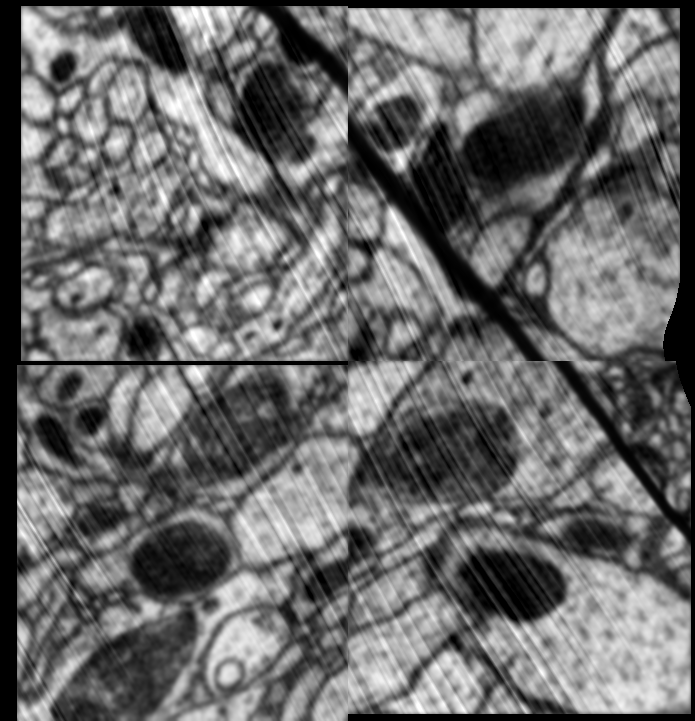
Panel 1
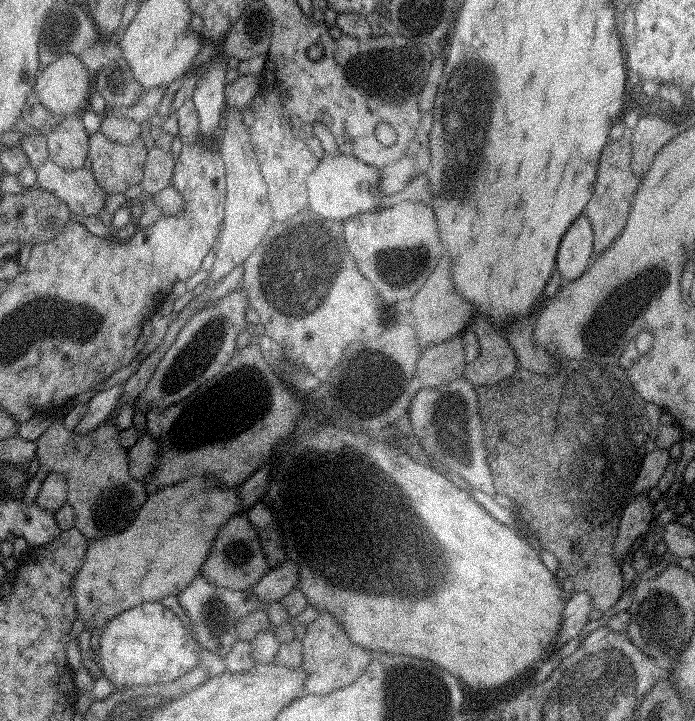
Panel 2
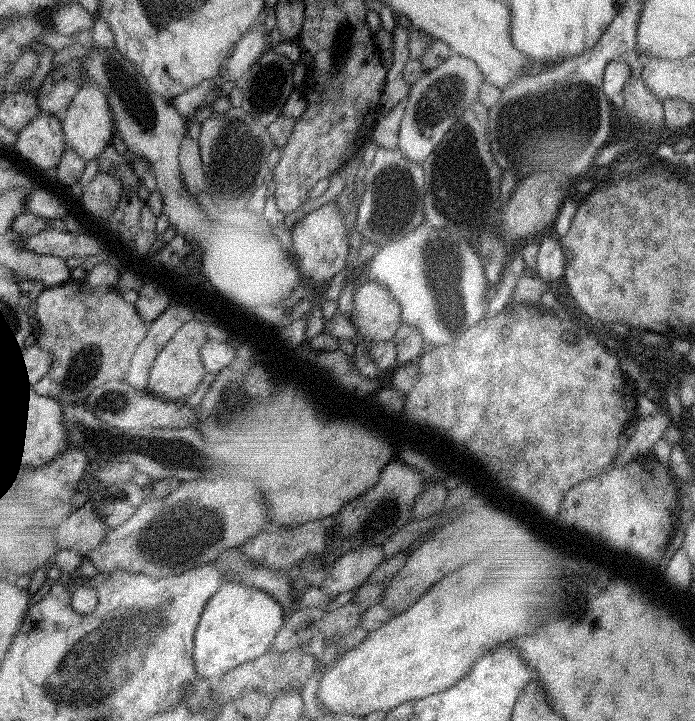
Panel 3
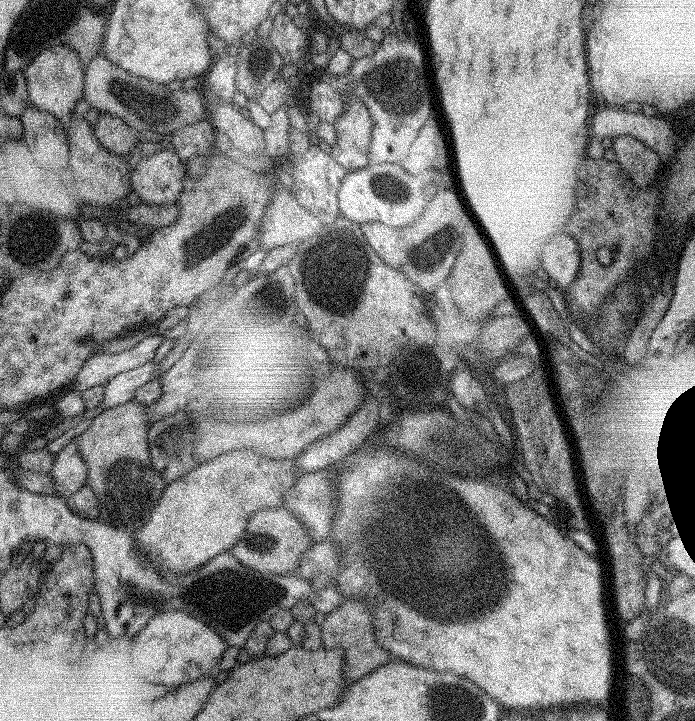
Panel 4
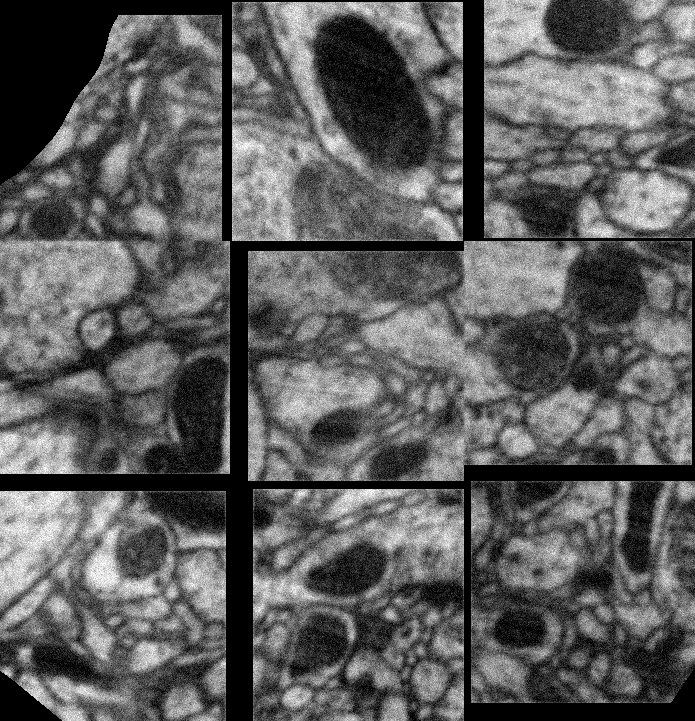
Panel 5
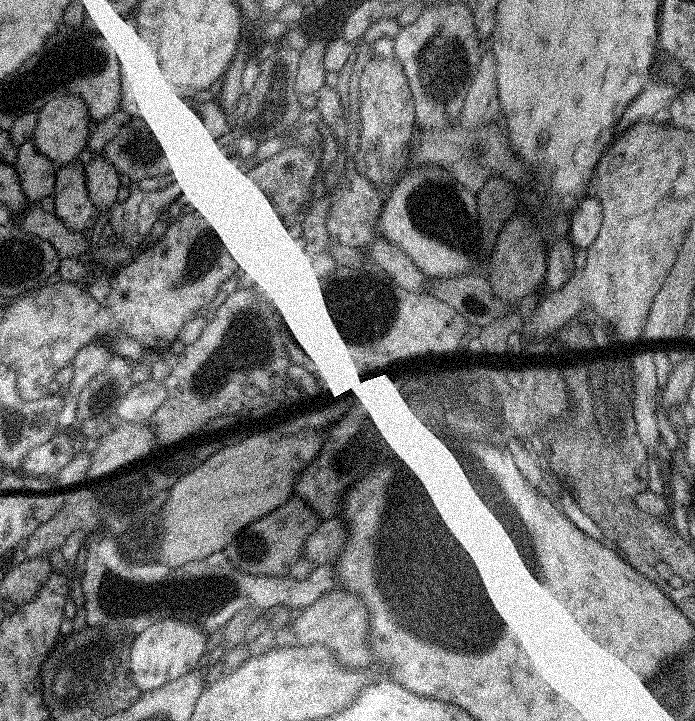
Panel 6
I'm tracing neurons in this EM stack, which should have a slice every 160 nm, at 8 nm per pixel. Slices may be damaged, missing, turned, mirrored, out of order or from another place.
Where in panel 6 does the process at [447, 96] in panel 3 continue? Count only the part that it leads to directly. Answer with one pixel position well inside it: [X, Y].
[441, 49]

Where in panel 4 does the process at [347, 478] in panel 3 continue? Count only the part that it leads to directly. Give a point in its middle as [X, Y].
[202, 515]

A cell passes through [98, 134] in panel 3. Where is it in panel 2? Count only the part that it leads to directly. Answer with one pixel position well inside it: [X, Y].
[65, 87]

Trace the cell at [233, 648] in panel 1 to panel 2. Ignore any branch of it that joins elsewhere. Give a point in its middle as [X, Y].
[147, 646]

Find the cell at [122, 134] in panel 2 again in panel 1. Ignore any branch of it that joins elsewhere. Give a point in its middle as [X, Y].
[147, 153]

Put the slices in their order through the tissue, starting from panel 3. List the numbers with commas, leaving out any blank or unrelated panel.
3, 1, 5, 6, 4, 2

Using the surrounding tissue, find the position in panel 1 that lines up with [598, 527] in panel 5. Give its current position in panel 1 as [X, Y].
[52, 350]

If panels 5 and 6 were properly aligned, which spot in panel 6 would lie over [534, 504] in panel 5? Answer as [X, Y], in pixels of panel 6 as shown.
[101, 359]

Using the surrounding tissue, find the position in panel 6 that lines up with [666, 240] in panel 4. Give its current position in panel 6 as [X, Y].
[692, 195]

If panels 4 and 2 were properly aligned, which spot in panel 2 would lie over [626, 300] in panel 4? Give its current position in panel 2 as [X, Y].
[624, 285]

